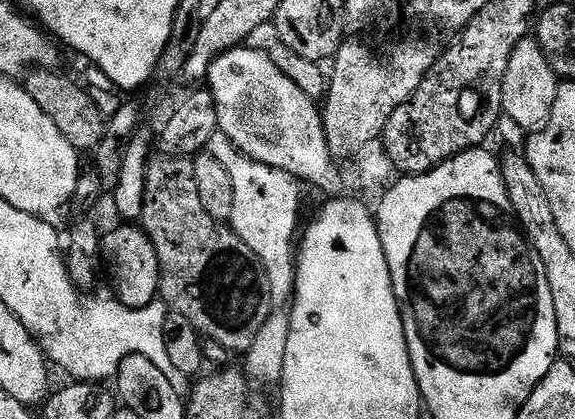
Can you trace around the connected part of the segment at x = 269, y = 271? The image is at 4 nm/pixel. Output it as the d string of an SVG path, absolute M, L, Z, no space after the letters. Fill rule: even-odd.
M216 133L209 141L206 154L212 155L229 171L233 183L233 213L229 222L232 231L253 249L260 258L275 301L290 300L295 289L295 260L299 223L299 188L301 183L281 169L259 164L235 147L233 141Z

